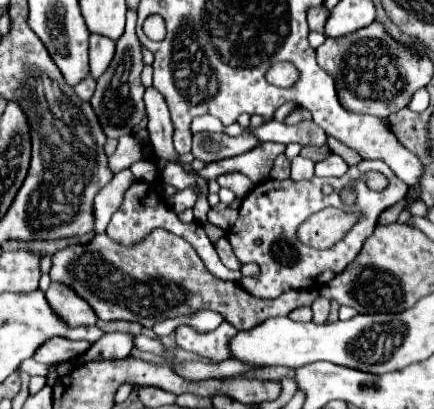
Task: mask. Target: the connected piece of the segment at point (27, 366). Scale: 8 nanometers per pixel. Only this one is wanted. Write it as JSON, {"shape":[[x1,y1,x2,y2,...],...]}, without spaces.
{"shape":[[28,359,28,361,20,363,20,371,28,373,28,375,42,375,42,377,48,375,48,367,42,365,42,363,36,363,34,359]]}

